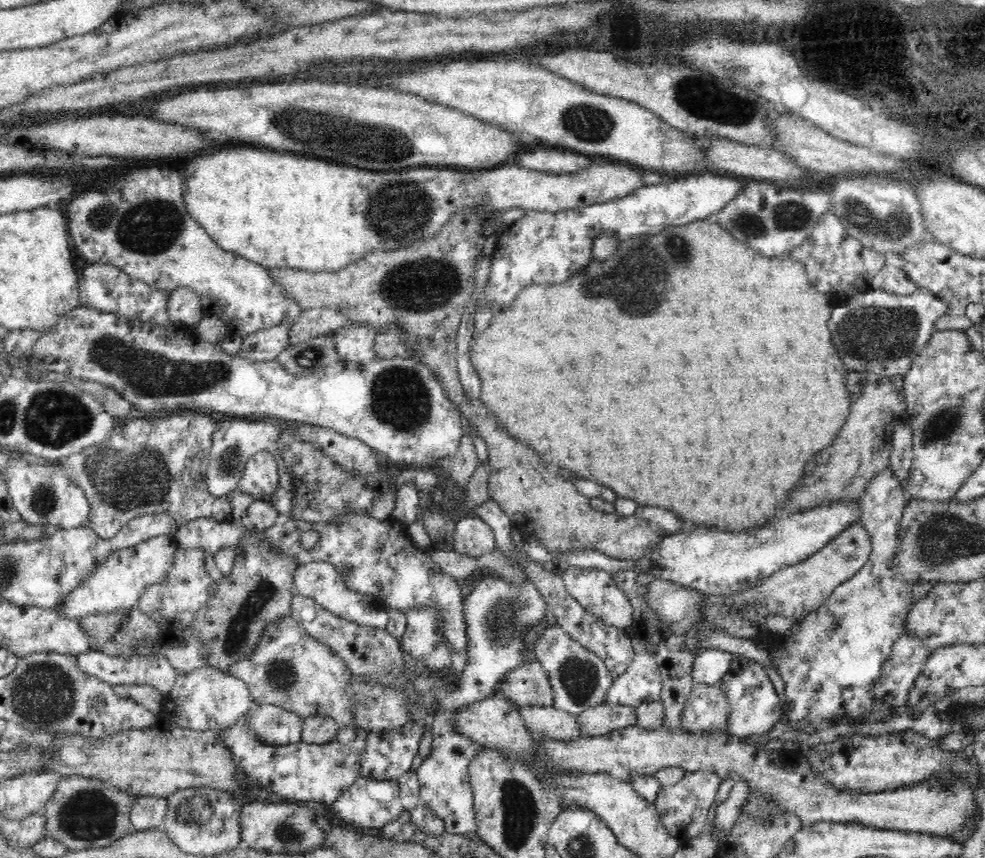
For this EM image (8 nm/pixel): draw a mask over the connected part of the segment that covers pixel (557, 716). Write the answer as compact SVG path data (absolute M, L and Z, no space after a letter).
M522 703L516 705L525 726L532 735L546 734L554 738L569 738L570 735L581 734L576 724L576 717L564 710L539 703Z

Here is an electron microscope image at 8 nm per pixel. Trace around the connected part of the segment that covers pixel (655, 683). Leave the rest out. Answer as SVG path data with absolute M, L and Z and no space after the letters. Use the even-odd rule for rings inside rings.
M634 634L631 643L635 648L634 660L616 677L607 702L630 702L639 706L644 701L656 700L661 696L661 672L656 658L646 648L646 640Z

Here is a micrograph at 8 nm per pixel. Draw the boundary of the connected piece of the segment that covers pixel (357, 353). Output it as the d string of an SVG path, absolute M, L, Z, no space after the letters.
M360 324L344 328L336 335L336 345L343 360L366 363L376 358L377 330L374 325Z

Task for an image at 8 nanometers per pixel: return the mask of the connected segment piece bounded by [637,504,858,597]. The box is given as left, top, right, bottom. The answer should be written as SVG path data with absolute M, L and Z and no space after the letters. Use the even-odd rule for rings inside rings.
M858 504L822 505L818 509L810 510L808 514L792 514L784 520L770 522L764 528L750 528L750 530L740 530L740 532L724 532L720 528L700 526L698 530L690 534L674 533L668 536L662 548L658 549L650 558L646 557L638 561L637 565L644 573L655 575L658 579L678 582L699 590L708 597L739 596L740 593L759 588L766 581L770 581L779 570L799 565L824 548L850 522L854 522L856 518L853 513L856 510L858 511Z

